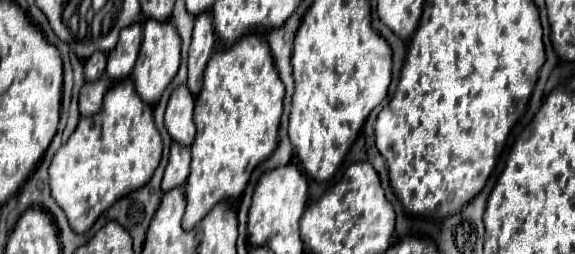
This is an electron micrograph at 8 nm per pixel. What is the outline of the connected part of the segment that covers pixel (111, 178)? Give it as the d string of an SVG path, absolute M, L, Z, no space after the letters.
M130 79L114 83L104 97L104 111L94 117L82 117L72 137L58 149L50 165L50 189L54 199L68 217L70 227L76 233L86 233L96 219L110 207L118 197L126 197L134 189L140 189L154 175L162 157L162 139L154 125L152 105L146 105Z

